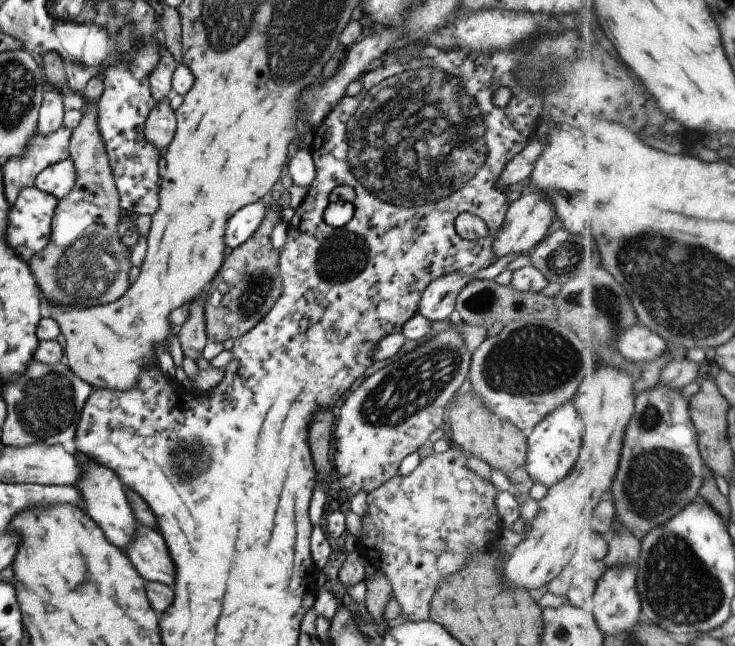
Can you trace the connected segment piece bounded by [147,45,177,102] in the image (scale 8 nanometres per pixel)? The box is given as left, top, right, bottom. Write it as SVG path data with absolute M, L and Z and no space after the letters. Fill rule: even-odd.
M163 45L157 48L157 52L159 52L159 60L157 60L155 68L149 72L147 82L151 96L156 102L161 102L161 100L165 100L166 97L170 98L172 95L171 76L177 63Z

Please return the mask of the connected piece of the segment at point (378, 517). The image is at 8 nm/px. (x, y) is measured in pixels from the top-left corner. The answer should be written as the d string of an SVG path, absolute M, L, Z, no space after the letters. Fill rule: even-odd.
M450 446L449 449L442 453L432 452L429 456L420 459L419 464L411 474L407 474L407 476L395 475L393 478L389 478L387 482L381 484L379 488L375 488L375 490L371 490L369 494L366 494L367 508L365 508L365 515L360 517L361 530L359 530L359 534L357 534L356 537L359 551L364 559L372 563L376 568L379 568L381 574L387 578L387 582L389 582L389 586L391 586L392 598L397 600L397 604L399 604L399 608L401 608L401 618L403 618L404 621L429 621L428 606L431 596L433 596L433 592L435 592L435 588L437 588L449 574L461 570L461 568L469 562L469 558L471 558L471 554L473 554L475 550L485 548L490 541L489 538L491 538L491 541L494 541L500 536L502 528L501 519L495 509L495 504L493 504L493 500L497 495L497 489L495 489L489 481L469 470L465 465L467 459L468 456L462 449L455 450L453 446Z

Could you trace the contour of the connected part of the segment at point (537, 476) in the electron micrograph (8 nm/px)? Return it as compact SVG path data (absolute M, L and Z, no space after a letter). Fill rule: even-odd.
M572 401L566 402L563 406L557 406L543 420L537 422L526 433L526 456L523 468L531 481L548 489L555 482L563 480L576 461L582 431L583 425L575 412Z

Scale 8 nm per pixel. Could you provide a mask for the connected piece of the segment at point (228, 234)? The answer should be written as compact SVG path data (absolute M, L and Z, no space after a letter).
M262 199L254 203L249 203L247 206L243 206L241 210L237 210L237 214L231 216L231 220L227 220L227 226L225 226L225 244L229 248L237 248L241 246L247 238L253 236L253 232L257 230L259 222L263 220L265 216L265 208L268 206L267 199Z

